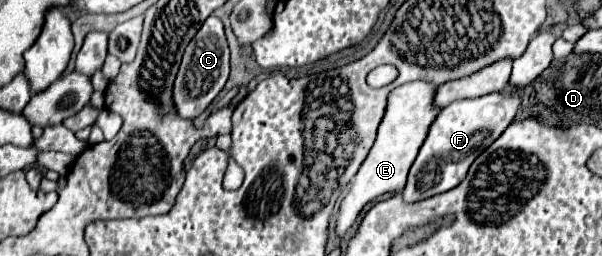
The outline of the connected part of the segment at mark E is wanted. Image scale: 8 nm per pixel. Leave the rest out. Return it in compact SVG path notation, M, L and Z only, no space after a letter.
M411 81L405 83L397 89L393 89L387 97L387 111L381 119L379 131L377 131L377 139L375 145L371 147L367 159L363 161L363 165L359 167L357 175L351 181L349 193L341 203L339 209L339 223L337 223L337 233L339 237L343 237L347 233L347 229L353 225L353 221L357 219L359 211L373 201L375 197L383 195L383 193L391 193L391 191L401 191L405 187L407 181L407 173L409 167L413 165L419 147L423 145L427 131L431 127L431 123L435 121L435 117L439 115L441 109L431 107L431 99L435 97L437 87L433 83L427 81Z

